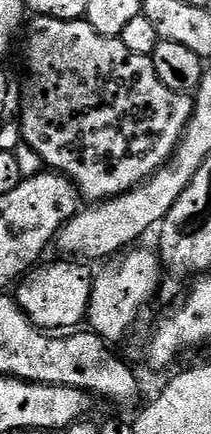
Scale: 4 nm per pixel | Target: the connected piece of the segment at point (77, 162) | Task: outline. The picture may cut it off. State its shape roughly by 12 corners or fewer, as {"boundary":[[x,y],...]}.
{"boundary":[[36,17],[18,124],[85,202],[172,157],[194,101],[87,19]]}

